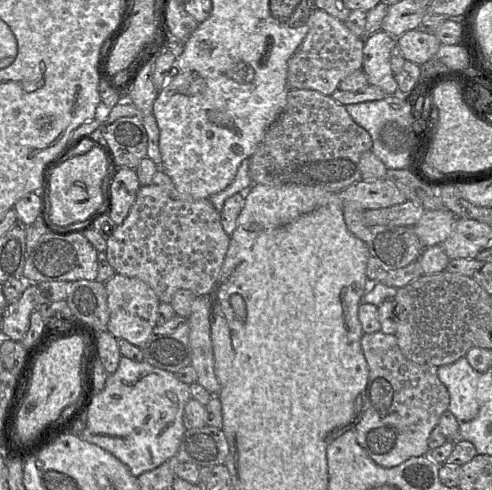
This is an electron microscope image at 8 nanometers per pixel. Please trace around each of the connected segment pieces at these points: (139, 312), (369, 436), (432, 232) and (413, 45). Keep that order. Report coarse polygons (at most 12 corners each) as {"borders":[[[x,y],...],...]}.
{"borders":[[[115,273],[105,283],[116,338],[142,347],[160,300],[142,280]],[[364,334],[357,441],[392,468],[429,452],[450,395],[394,334]],[[426,210],[413,227],[422,245],[441,245],[456,217]],[[409,30],[396,39],[405,60],[422,65],[442,45],[433,33]]]}

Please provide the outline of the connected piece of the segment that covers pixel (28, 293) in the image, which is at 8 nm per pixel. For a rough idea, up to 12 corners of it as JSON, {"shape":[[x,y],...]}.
{"shape":[[36,284],[6,308],[1,331],[21,342],[36,309]]}

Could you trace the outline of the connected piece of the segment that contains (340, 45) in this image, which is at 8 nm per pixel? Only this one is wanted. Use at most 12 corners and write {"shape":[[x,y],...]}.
{"shape":[[314,9],[289,89],[331,96],[363,67],[363,39]]}

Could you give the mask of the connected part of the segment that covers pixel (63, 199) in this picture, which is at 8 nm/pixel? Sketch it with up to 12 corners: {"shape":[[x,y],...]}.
{"shape":[[94,149],[51,174],[46,206],[61,230],[106,207],[111,159]]}

